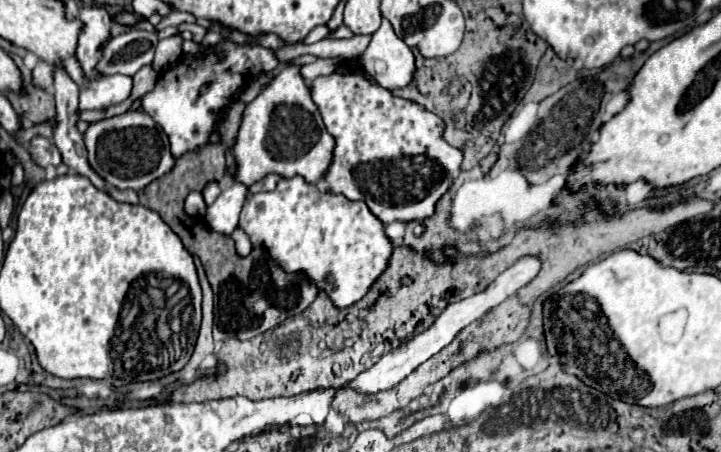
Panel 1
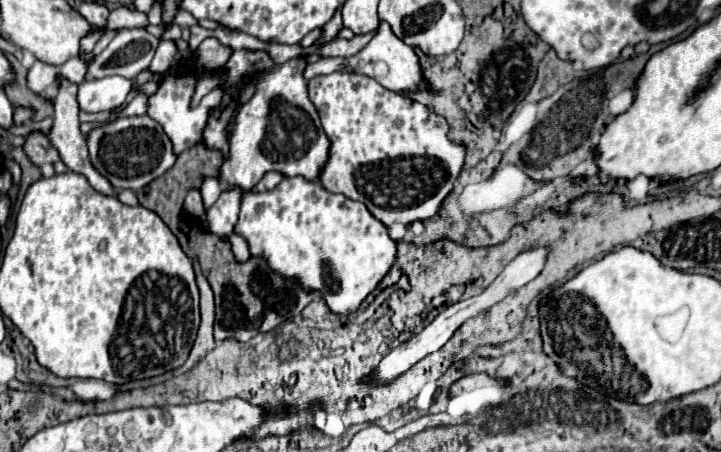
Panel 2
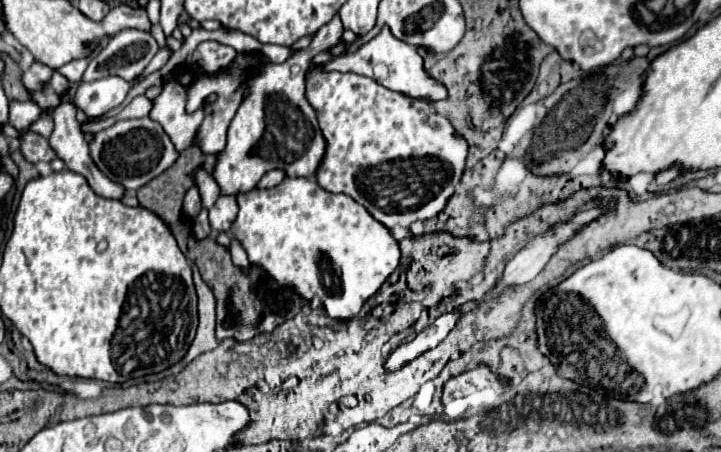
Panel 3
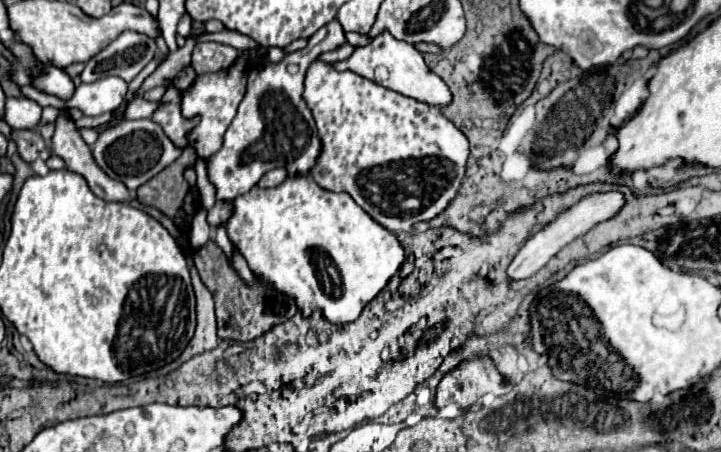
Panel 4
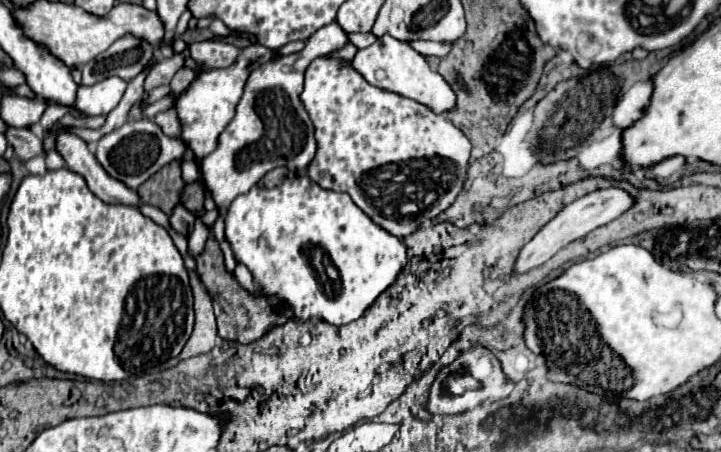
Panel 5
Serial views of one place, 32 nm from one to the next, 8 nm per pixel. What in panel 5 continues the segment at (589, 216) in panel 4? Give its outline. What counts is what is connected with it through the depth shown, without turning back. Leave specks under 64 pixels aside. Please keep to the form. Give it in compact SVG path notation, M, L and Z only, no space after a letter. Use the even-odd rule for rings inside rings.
M604 188L604 190L596 190L572 204L568 204L554 220L550 220L534 238L532 242L528 242L524 246L524 252L520 252L520 260L516 260L516 274L524 274L540 264L544 264L548 258L552 258L560 248L564 248L566 244L570 244L572 240L584 238L588 232L606 226L608 222L616 220L620 214L624 214L628 208L632 208L636 204L636 198L622 190L622 188Z

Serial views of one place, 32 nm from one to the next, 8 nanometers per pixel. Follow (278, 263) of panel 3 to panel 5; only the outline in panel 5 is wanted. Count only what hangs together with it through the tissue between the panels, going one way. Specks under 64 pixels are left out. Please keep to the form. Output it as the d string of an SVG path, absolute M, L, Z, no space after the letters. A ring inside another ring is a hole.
M306 174L288 176L280 186L268 190L252 186L246 194L236 196L224 218L224 236L234 252L234 260L250 270L260 292L286 302L298 322L316 318L342 326L358 320L408 264L406 246L400 238L374 224L348 194L324 190L308 180Z

